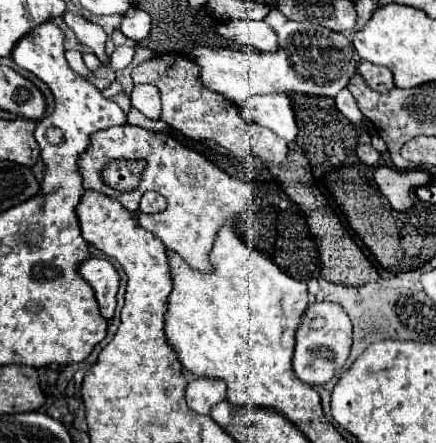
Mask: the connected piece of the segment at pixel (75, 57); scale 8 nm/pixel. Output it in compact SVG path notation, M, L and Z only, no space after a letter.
M65 51L65 57L69 61L69 65L73 67L73 71L77 71L79 75L83 75L85 79L91 77L91 71L85 67L83 63L83 57L81 57L81 51Z

